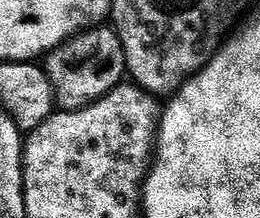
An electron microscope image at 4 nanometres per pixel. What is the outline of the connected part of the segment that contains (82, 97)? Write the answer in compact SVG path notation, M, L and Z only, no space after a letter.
M92 26L81 30L71 40L47 53L46 71L52 79L59 103L65 109L84 108L110 94L119 84L125 83L128 67L122 50L120 35L115 27Z

